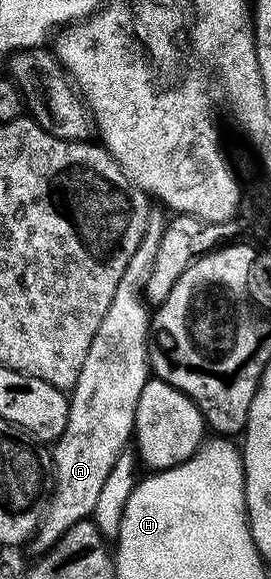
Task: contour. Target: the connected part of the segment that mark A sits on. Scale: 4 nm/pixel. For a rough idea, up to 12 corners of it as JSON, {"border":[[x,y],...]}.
{"border":[[163,212],[114,291],[70,390],[35,537],[87,521],[150,379],[142,292]]}

